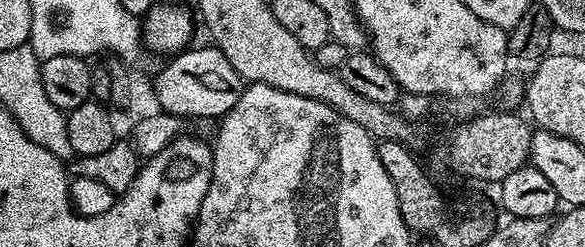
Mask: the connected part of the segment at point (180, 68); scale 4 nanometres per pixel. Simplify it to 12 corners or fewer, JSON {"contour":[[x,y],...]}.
{"contour":[[213,45],[178,52],[154,79],[163,112],[221,120],[244,81]]}

